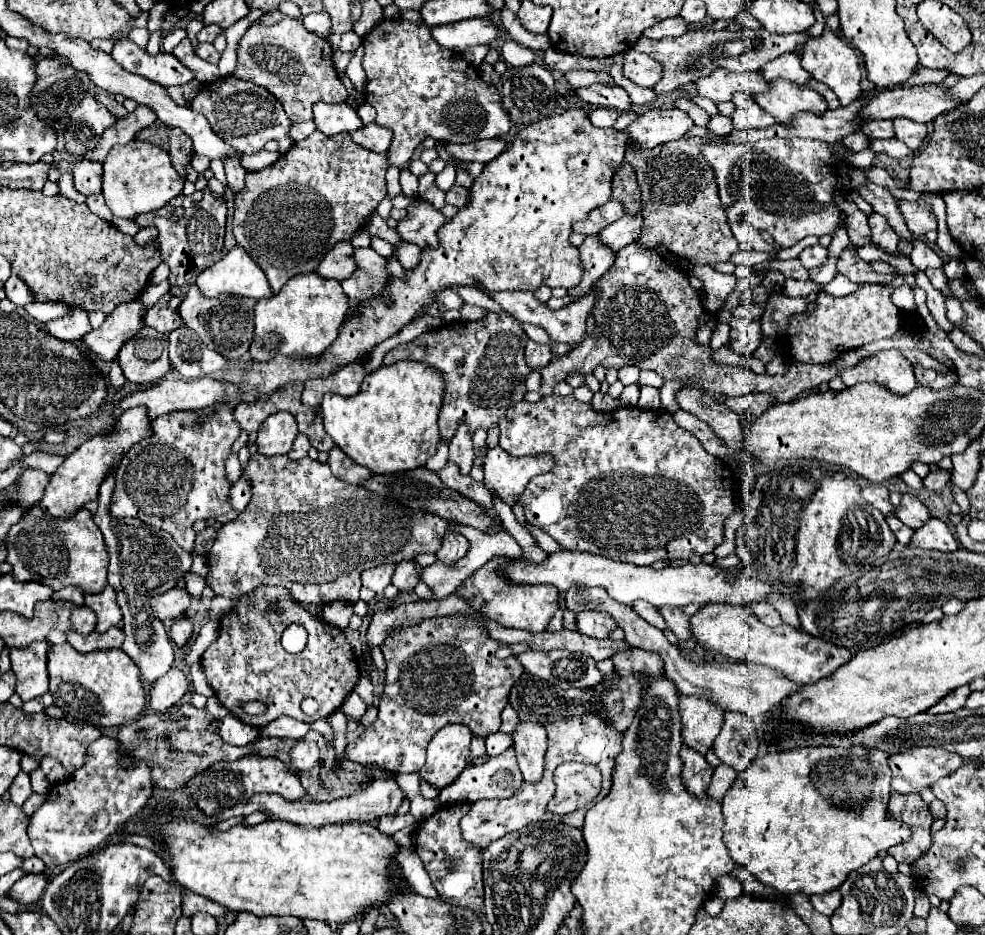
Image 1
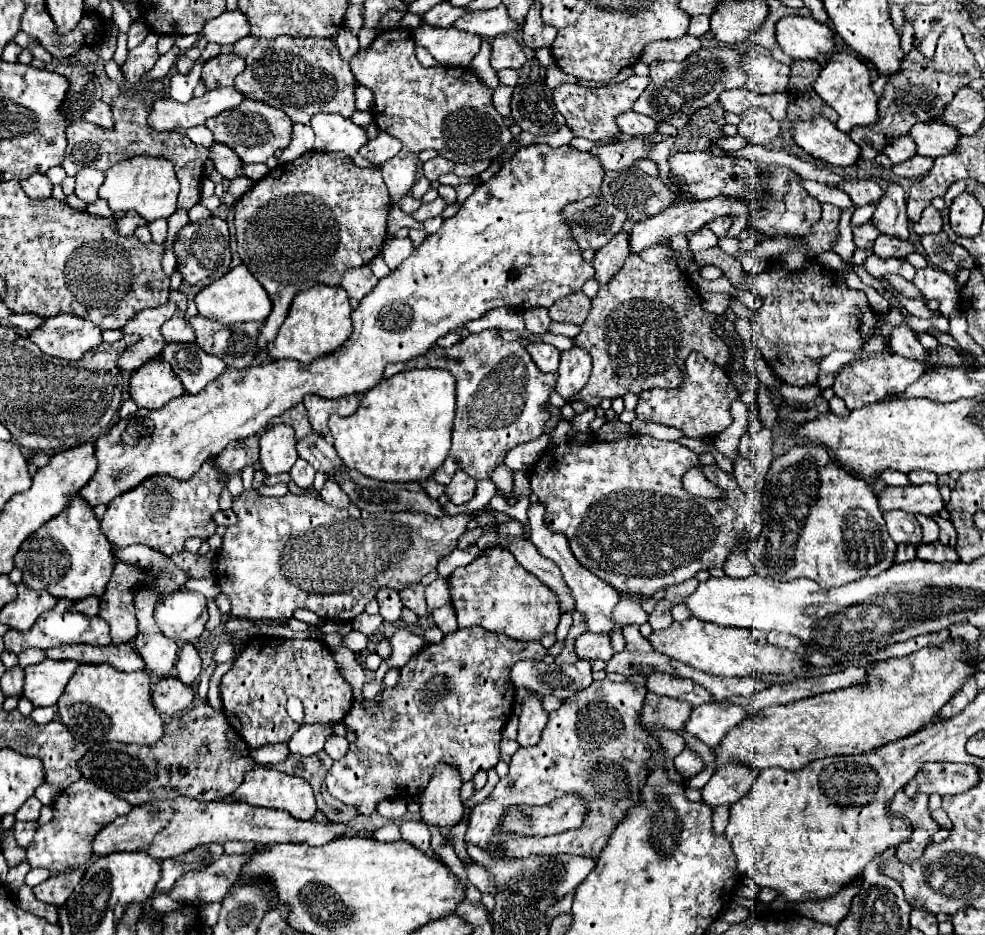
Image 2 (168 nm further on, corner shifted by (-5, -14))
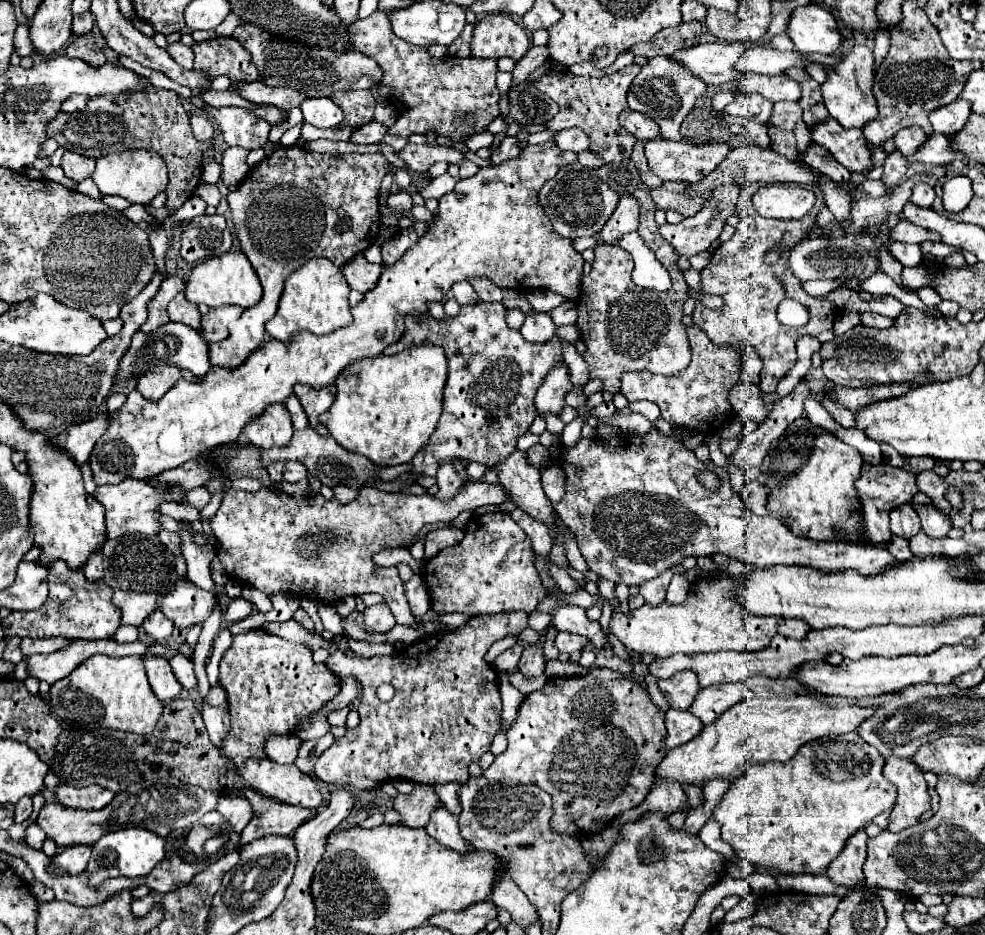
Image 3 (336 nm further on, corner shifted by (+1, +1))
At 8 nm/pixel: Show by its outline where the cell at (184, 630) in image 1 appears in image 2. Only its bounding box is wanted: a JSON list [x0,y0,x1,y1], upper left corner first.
[176,644,202,686]

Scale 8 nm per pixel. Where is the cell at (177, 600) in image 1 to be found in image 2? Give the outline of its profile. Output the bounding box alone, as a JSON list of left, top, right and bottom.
[154,588,208,642]

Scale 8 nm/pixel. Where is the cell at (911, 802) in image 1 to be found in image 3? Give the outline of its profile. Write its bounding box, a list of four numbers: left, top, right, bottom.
[884,759,930,833]

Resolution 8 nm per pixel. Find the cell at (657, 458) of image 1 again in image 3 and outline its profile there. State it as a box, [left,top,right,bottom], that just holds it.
[554,427,894,585]

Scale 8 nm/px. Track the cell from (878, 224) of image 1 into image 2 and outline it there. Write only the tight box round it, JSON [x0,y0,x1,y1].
[872,182,908,238]

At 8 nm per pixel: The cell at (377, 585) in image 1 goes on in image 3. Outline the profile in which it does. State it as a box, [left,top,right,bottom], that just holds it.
[364,603,396,633]

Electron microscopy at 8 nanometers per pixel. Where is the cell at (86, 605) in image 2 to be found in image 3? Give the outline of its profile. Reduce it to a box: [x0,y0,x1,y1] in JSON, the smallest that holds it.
[84,553,104,583]

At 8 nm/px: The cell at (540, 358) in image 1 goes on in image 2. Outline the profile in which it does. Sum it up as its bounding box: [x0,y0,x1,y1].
[526,342,560,372]

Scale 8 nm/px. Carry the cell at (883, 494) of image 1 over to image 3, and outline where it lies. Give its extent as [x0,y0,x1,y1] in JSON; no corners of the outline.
[890,505,920,539]

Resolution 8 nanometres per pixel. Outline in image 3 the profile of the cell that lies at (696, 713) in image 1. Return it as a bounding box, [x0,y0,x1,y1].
[690,683,752,725]

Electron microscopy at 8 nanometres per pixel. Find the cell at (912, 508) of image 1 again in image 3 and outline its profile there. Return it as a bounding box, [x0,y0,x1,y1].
[912,503,950,537]

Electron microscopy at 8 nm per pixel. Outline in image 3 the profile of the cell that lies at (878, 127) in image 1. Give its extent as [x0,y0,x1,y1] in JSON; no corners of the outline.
[894,125,926,157]

